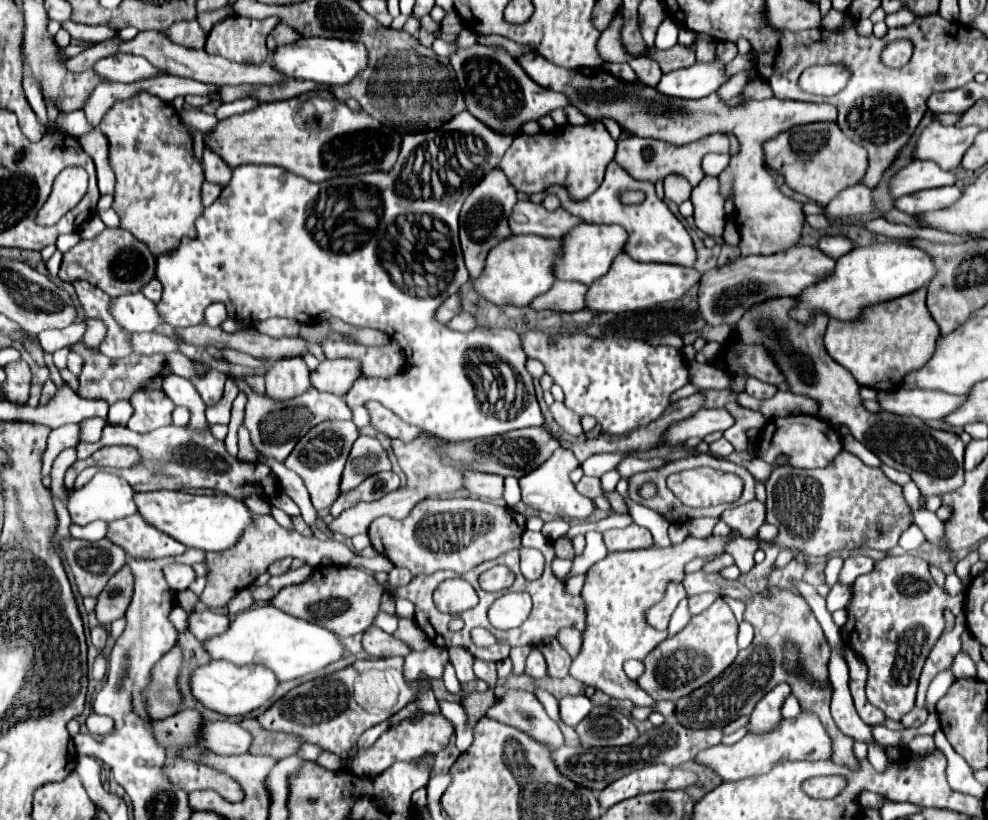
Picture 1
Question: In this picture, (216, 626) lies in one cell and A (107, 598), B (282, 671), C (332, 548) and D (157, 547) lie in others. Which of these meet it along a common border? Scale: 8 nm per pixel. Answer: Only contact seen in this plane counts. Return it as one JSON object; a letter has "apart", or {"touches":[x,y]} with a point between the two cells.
{"A":"apart","B":{"touches":[220,634]},"C":{"touches":[211,608]},"D":"apart"}

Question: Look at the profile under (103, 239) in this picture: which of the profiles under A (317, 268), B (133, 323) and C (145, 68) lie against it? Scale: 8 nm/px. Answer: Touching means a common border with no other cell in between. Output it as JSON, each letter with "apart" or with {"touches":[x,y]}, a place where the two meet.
{"A":{"touches":[156,267]},"B":{"touches":[126,294]},"C":"apart"}

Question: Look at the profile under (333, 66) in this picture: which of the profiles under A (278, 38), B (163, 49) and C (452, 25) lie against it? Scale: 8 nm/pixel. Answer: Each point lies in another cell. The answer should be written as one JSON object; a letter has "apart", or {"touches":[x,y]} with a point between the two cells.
{"A":{"touches":[285,44]},"B":{"touches":[279,69]},"C":"apart"}

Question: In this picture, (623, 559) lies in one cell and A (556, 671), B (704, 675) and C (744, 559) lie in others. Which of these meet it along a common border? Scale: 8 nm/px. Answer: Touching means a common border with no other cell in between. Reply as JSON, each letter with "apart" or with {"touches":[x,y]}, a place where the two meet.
{"A":{"touches":[569,665]},"B":{"touches":[644,691]},"C":{"touches":[730,542]}}

